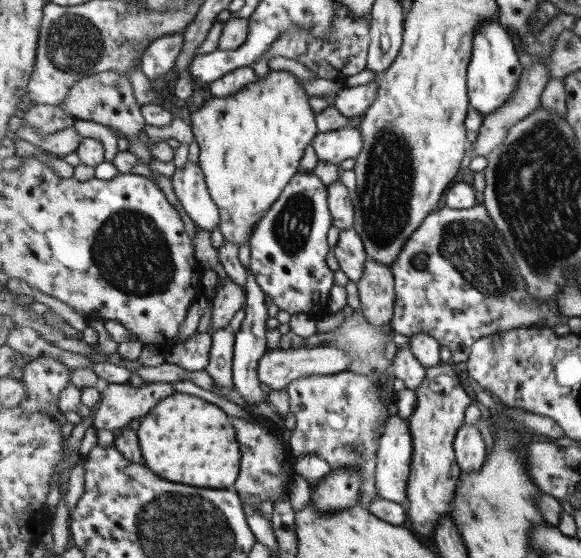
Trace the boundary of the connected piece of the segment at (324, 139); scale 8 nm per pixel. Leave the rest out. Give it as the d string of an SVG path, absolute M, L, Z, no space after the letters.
M361 127L340 128L319 133L313 141L318 161L340 164L344 160L356 159L364 148L364 135Z

